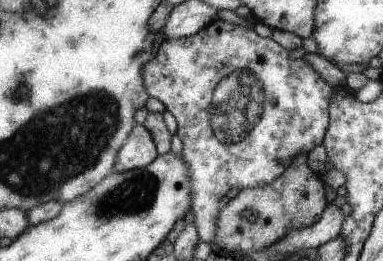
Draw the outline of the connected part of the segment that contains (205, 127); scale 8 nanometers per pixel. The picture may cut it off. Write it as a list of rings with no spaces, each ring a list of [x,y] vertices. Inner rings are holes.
[[[219,19],[206,25],[192,36],[166,38],[157,47],[155,55],[144,65],[142,69],[142,82],[148,97],[160,101],[170,113],[177,124],[176,134],[182,141],[180,151],[183,161],[188,169],[190,190],[192,200],[190,210],[194,217],[194,226],[201,242],[209,244],[216,235],[216,219],[219,209],[219,199],[231,188],[239,190],[243,188],[258,188],[267,185],[275,179],[298,153],[309,153],[316,145],[322,143],[328,126],[328,105],[329,96],[333,89],[322,79],[322,77],[303,58],[296,60],[289,59],[288,50],[281,47],[271,38],[262,38],[253,29],[248,30],[241,26],[225,23]]]

